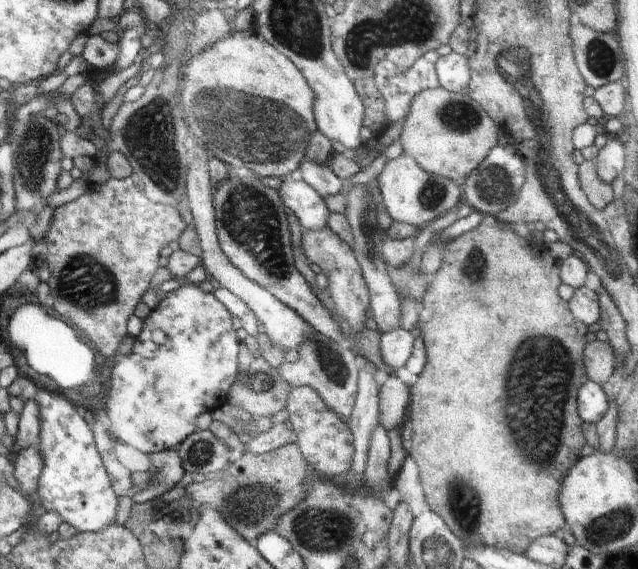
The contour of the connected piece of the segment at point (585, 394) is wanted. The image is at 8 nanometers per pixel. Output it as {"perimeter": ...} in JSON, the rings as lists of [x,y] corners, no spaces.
{"perimeter":[[[593,380],[586,381],[580,389],[580,417],[586,422],[596,424],[608,410],[610,395]]]}

